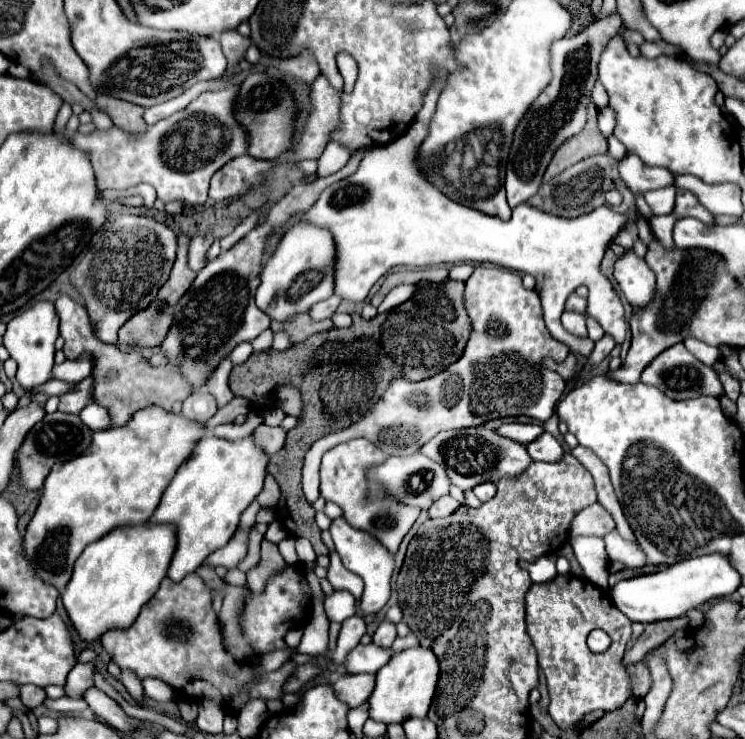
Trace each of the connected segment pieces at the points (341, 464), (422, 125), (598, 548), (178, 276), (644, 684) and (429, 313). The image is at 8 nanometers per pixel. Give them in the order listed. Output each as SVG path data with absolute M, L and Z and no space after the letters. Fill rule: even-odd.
M355 438L331 448L329 452L325 452L321 462L321 496L329 502L339 504L343 508L343 518L349 520L349 524L353 524L355 528L365 528L367 532L373 532L373 536L377 536L377 540L381 540L385 548L389 548L391 552L397 552L403 536L415 524L419 510L409 508L405 504L397 504L389 500L385 494L381 494L379 490L377 490L377 500L367 500L367 492L371 486L365 472L369 466L381 464L383 460L385 460L385 454L365 438Z
M435 82L427 90L423 108L405 134L371 150L353 176L325 188L317 204L303 216L303 220L321 224L333 232L337 244L335 294L343 300L363 302L371 286L393 266L423 268L439 262L491 262L507 270L535 276L537 288L541 288L539 296L545 324L573 354L589 358L595 346L589 338L575 338L565 332L559 320L567 296L579 286L589 288L587 314L593 316L617 344L623 344L627 332L625 310L611 282L601 274L601 260L609 242L627 224L625 216L619 216L607 206L599 206L577 218L561 218L531 204L519 204L509 220L501 220L447 198L425 178L417 164L417 150L427 138L441 90L443 86Z
M575 536L571 538L571 546L575 550L575 556L585 572L585 578L589 578L593 584L607 590L607 578L609 578L609 560L605 552L603 538L597 536Z
M179 234L177 236L179 240L179 250L177 250L177 260L173 264L173 270L171 270L171 276L169 280L161 286L161 300L165 300L169 306L177 304L181 300L181 296L189 290L189 286L193 284L197 272L193 272L187 264L187 250L189 250L189 240L191 236L185 236L185 234Z
M635 662L631 664L631 670L633 674L637 674L635 678L635 688L633 688L633 696L635 698L645 698L645 694L651 690L651 684L653 684L653 678L651 678L651 672L645 664L641 662Z
M457 280L429 284L423 300L407 300L391 312L377 314L371 320L353 314L353 324L349 328L331 328L321 332L321 336L311 336L283 352L269 348L251 354L247 362L233 366L229 376L231 392L251 400L257 410L269 408L273 404L273 392L283 384L293 384L303 394L305 408L299 426L289 430L289 444L273 454L269 474L281 486L281 500L275 508L277 522L283 524L289 536L307 538L317 556L329 554L329 550L321 540L319 526L315 524L315 510L301 490L303 454L321 436L359 420L359 416L383 396L379 390L385 390L393 376L405 376L413 382L425 380L461 358L471 334L471 320L463 306L463 288L465 284ZM405 340L409 340L411 346L405 346ZM379 374L383 374L383 378L379 378Z

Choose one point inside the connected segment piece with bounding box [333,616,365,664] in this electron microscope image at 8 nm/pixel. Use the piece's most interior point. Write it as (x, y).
(353, 629)

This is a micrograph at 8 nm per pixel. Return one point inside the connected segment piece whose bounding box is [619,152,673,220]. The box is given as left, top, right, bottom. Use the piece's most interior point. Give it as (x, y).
(639, 177)

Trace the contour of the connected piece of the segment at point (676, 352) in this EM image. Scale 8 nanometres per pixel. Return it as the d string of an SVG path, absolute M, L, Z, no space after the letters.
M675 344L661 352L641 374L641 382L659 388L665 396L673 400L687 400L687 398L697 398L701 394L709 396L723 396L723 386L719 382L719 376L713 368L701 364L683 344Z

